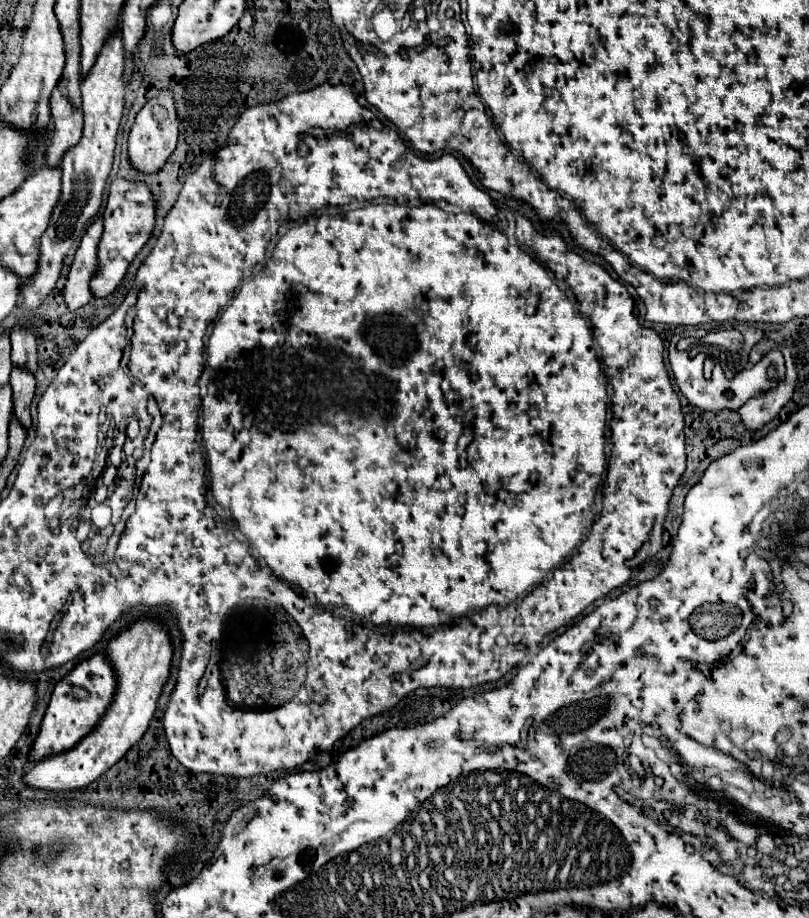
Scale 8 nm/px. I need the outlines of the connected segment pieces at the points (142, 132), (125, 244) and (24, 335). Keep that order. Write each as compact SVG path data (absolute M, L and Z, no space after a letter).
M165 88L159 92L157 98L151 98L141 112L137 114L131 132L129 132L129 160L131 166L143 174L155 174L163 168L163 164L169 160L171 152L177 144L177 116L175 116L175 100L173 90Z
M113 180L111 188L109 188L107 206L103 212L103 222L105 222L105 232L97 246L99 268L89 284L93 298L105 298L117 288L117 284L123 280L131 260L143 248L143 244L149 240L151 230L155 226L153 194L149 192L149 188L145 184L131 182L131 180Z
M25 326L11 330L11 360L19 368L27 368L31 372L37 370L37 336Z

